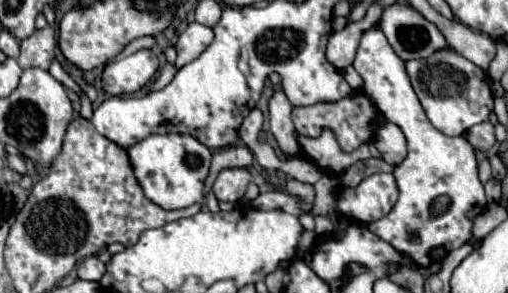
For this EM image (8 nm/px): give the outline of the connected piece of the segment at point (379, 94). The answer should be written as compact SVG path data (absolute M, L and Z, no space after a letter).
M367 30L361 36L353 68L365 82L363 92L389 122L395 122L403 130L409 148L407 158L393 172L399 186L399 200L385 218L373 222L369 228L399 252L407 254L415 264L429 266L431 248L445 246L451 252L465 242L473 242L473 220L487 206L485 190L477 176L475 150L465 136L449 138L431 126L407 78L405 62L393 52L381 30Z

